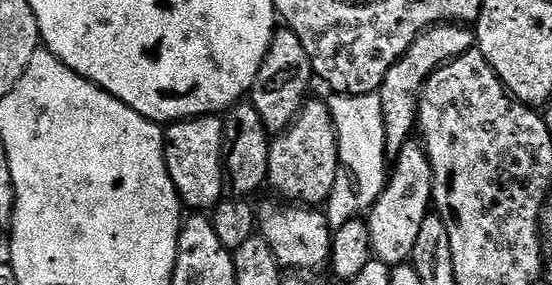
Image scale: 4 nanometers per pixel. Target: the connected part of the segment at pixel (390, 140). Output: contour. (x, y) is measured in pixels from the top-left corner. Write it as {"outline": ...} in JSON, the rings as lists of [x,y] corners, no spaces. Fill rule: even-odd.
{"outline":[[[442,22],[433,24],[427,30],[423,30],[407,46],[407,50],[387,70],[387,78],[383,78],[379,89],[381,105],[383,106],[383,124],[385,126],[385,155],[390,161],[396,162],[403,146],[411,143],[409,136],[418,131],[417,111],[421,105],[421,95],[425,89],[426,82],[443,65],[450,64],[463,54],[474,51],[475,32],[472,27],[460,22]]]}

